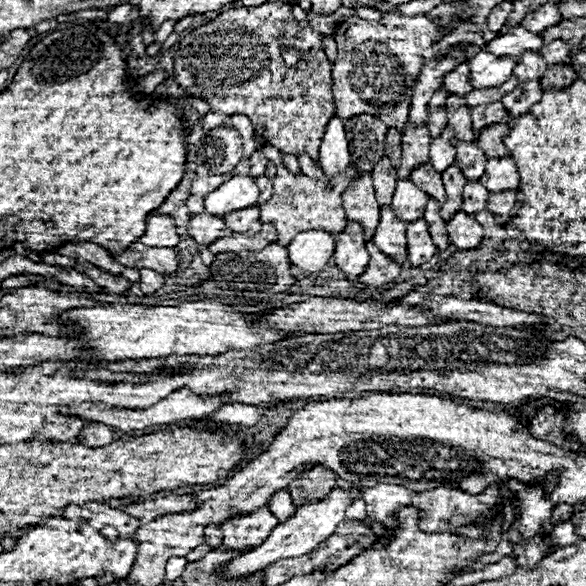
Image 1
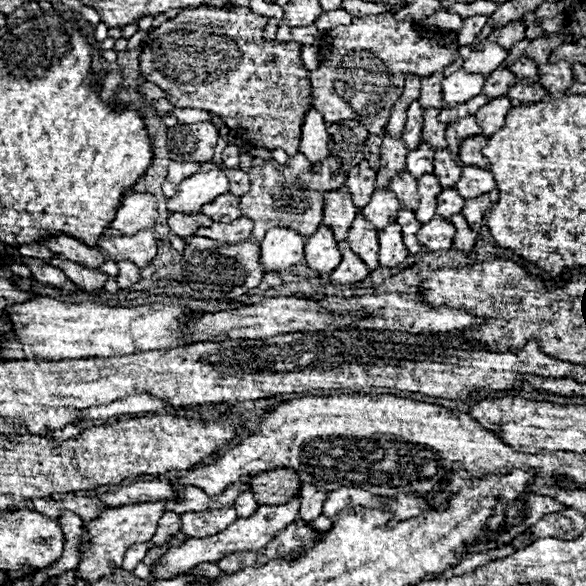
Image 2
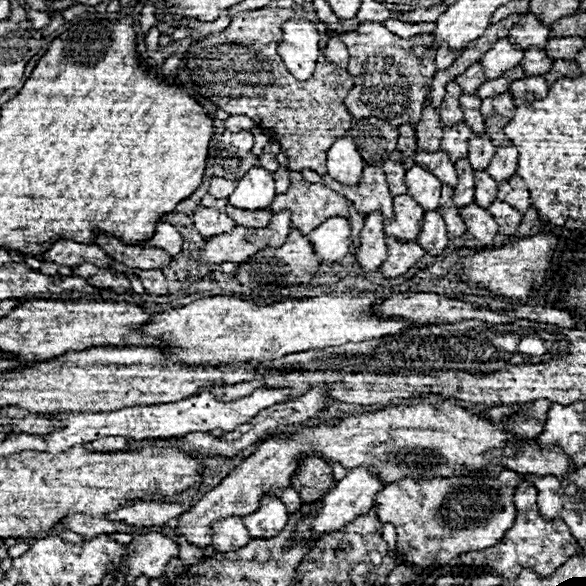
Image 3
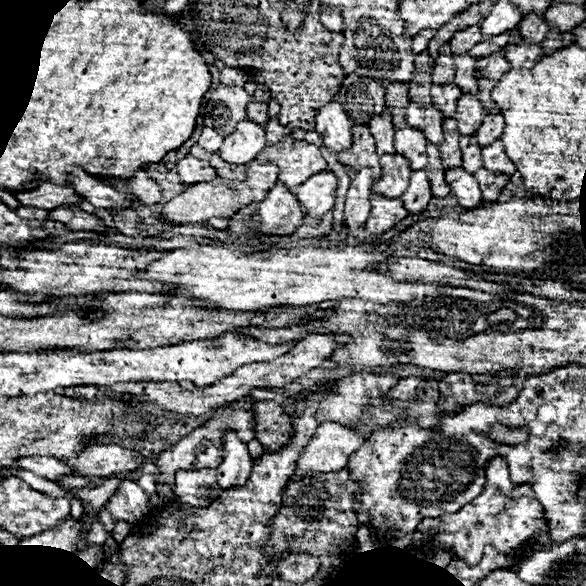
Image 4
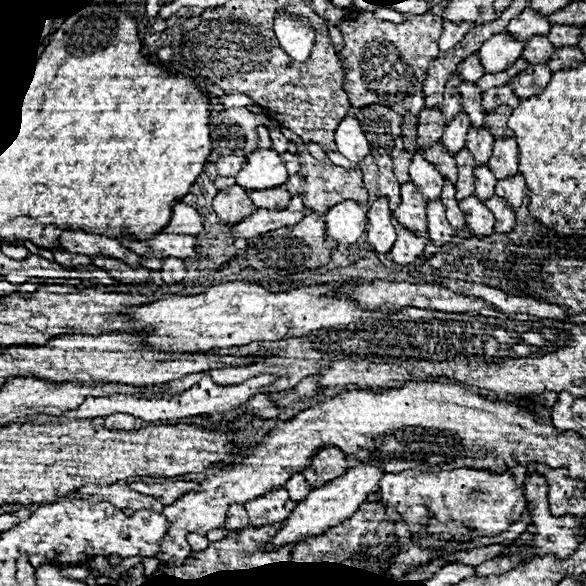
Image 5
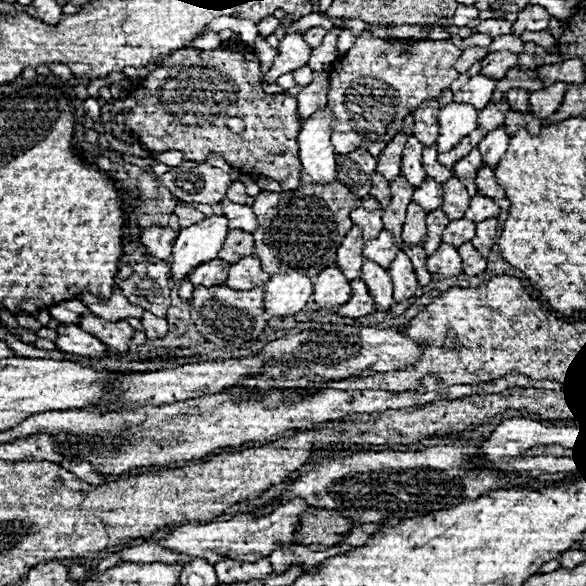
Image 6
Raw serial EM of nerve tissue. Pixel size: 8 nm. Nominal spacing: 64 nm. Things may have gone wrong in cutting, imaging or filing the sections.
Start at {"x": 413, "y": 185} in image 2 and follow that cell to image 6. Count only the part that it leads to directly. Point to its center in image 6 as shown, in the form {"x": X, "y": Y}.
{"x": 414, "y": 233}

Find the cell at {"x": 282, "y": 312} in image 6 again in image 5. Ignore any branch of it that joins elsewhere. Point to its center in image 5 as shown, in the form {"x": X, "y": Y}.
{"x": 344, "y": 224}

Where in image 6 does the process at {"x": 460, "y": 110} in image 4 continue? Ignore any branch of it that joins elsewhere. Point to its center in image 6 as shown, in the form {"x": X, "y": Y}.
{"x": 456, "y": 205}

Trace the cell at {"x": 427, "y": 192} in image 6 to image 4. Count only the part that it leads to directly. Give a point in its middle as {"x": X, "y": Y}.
{"x": 445, "y": 97}

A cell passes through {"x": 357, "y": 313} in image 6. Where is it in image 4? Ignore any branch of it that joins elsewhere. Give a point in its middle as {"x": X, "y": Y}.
{"x": 386, "y": 213}

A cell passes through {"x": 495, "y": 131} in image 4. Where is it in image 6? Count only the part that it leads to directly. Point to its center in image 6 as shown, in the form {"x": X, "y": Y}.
{"x": 481, "y": 208}

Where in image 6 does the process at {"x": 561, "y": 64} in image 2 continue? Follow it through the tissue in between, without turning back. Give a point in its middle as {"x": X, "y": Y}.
{"x": 542, "y": 103}

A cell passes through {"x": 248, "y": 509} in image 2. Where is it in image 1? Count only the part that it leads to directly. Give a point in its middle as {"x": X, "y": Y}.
{"x": 281, "y": 504}

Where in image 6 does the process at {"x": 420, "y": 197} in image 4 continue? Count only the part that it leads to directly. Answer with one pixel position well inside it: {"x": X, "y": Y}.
{"x": 403, "y": 277}

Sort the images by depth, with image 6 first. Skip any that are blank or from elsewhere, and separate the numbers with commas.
6, 2, 1, 5, 3, 4

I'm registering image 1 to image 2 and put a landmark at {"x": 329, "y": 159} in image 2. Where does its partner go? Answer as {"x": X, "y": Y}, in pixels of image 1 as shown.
{"x": 350, "y": 159}

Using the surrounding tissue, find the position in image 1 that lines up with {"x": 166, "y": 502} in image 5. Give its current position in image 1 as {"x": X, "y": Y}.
{"x": 144, "y": 520}

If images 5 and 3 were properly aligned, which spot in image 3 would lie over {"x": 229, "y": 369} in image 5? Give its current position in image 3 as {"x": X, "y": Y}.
{"x": 222, "y": 388}

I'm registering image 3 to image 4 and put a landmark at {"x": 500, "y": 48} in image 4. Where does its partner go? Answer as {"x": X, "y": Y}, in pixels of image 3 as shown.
{"x": 508, "y": 79}

